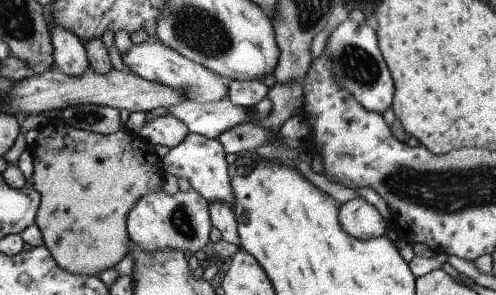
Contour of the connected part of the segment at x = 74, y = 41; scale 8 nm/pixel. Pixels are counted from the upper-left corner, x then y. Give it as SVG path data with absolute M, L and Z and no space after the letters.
M55 26L50 31L54 62L63 73L70 76L80 76L89 68L87 50L79 36L69 28Z

